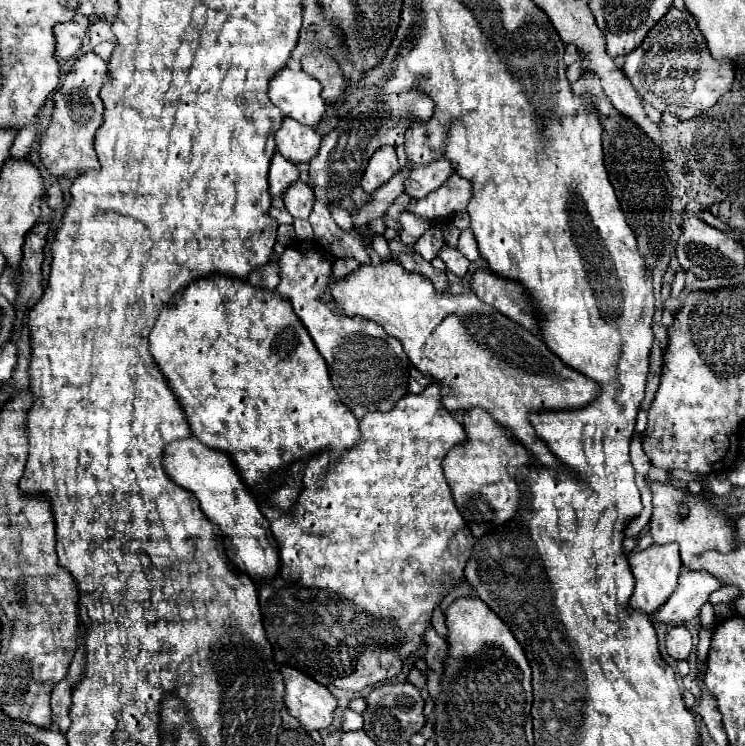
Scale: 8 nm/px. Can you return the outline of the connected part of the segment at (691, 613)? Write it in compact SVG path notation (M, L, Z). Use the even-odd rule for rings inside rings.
M682 572L674 594L668 602L656 612L656 620L660 622L676 622L676 620L690 620L700 614L708 596L722 588L722 582L714 578L710 572Z

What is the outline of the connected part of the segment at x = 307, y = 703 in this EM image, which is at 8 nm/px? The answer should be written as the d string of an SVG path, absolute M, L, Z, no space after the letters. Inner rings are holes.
M278 666L278 670L284 678L286 710L304 726L304 730L328 728L336 710L336 698L330 690L296 668Z

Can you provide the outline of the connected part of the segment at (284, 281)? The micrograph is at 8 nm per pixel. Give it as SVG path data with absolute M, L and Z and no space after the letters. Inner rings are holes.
M302 242L300 248L286 248L278 258L280 284L276 290L290 300L294 312L304 322L318 352L326 360L340 400L354 412L354 416L362 418L364 414L378 410L388 412L402 396L408 394L408 356L402 350L402 344L388 336L380 324L362 316L348 318L334 314L320 302L320 294L332 274L332 260L334 258L328 252L316 252L308 242Z

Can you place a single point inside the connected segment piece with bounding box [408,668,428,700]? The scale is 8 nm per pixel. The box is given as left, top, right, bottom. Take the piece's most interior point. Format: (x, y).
(418, 678)

